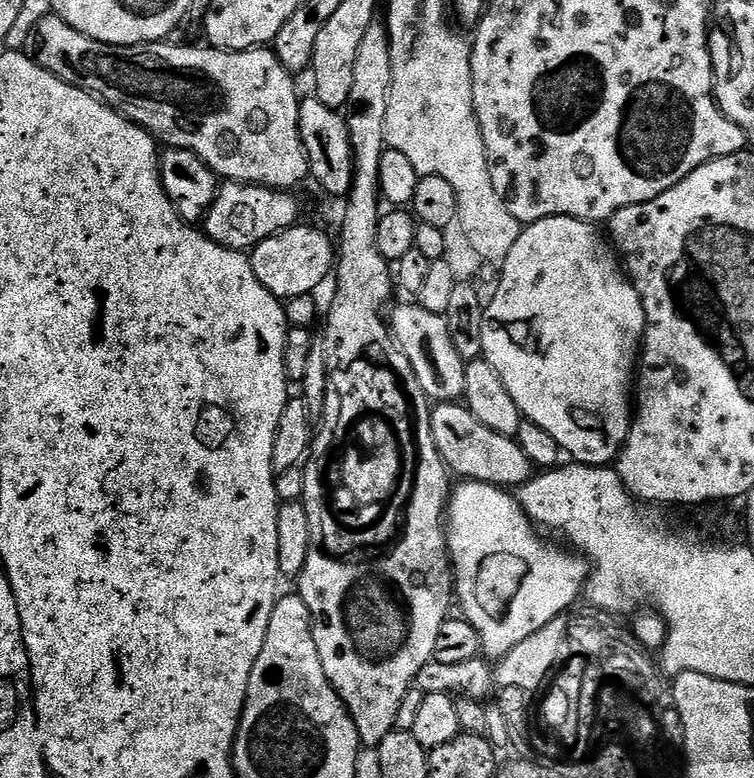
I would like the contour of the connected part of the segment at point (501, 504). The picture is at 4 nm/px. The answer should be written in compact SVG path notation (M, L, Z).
M464 480L457 488L455 485L451 489L446 509L446 535L454 573L454 596L458 608L464 611L461 612L463 619L468 620L474 630L478 630L485 657L499 658L510 654L518 642L526 642L530 634L542 630L552 620L563 617L564 611L579 596L581 599L585 591L590 575L587 559L567 547L559 548L543 540L539 534L537 525L520 509L519 499L509 491L477 480Z

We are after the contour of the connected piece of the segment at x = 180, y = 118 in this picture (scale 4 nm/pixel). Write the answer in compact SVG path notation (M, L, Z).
M47 14L36 24L36 37L32 40L31 51L34 59L47 72L52 72L59 80L64 80L76 88L85 88L98 99L103 100L115 112L120 112L130 122L138 127L145 128L165 149L181 148L187 152L193 152L201 162L217 177L225 181L237 180L240 184L259 184L262 188L279 188L281 190L296 190L296 187L305 179L309 179L308 156L304 153L304 147L300 141L300 127L298 126L298 114L300 113L301 97L296 96L296 84L293 73L287 72L278 62L275 51L267 47L251 48L249 52L225 52L222 48L203 46L204 48L183 48L173 42L157 42L155 44L135 44L129 48L119 48L113 44L103 44L70 26L62 17L55 14Z

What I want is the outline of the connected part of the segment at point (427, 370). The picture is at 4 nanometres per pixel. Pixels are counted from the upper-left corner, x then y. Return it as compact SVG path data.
M404 303L408 304L398 305L397 308L393 310L392 316L390 312L390 331L396 345L400 347L400 352L406 354L406 358L418 378L418 386L422 386L422 390L428 395L429 401L459 401L466 390L466 374L464 373L464 365L466 362L461 359L458 352L454 350L454 344L450 342L450 330L448 329L447 319L438 314L430 314L430 310L420 307L419 303Z

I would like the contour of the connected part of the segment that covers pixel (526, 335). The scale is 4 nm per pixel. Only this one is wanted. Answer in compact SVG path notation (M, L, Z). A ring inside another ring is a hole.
M551 216L545 220L539 220L527 225L521 231L518 242L514 242L514 250L504 259L500 272L500 285L492 296L492 301L487 301L484 309L484 321L482 322L482 359L494 368L494 374L502 380L506 386L510 398L518 404L523 419L534 422L558 442L561 453L568 452L573 461L578 464L594 464L608 466L620 455L620 449L624 447L628 432L632 428L634 415L634 373L638 368L638 357L642 351L644 339L644 307L638 290L628 279L617 253L610 247L609 241L604 240L595 232L593 225L587 220L575 220L572 216Z

